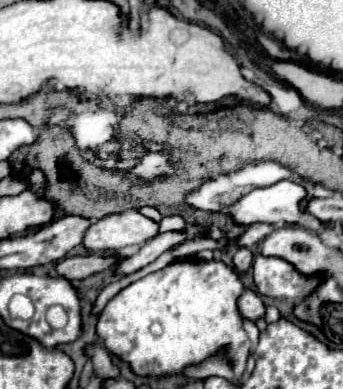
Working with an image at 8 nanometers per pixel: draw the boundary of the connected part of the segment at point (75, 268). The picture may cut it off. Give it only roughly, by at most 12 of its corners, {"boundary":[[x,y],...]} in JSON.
{"boundary":[[104,254],[66,258],[56,272],[68,280],[102,272],[120,256]]}

